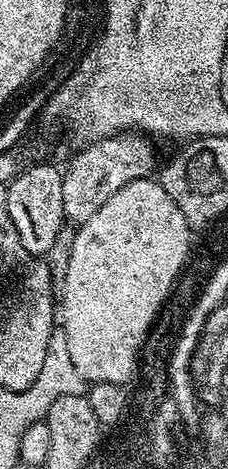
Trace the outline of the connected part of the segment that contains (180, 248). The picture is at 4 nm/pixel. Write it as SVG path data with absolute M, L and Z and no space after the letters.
M139 178L137 182L126 184L118 192L114 192L114 196L110 196L110 200L106 200L106 204L102 204L102 208L98 208L98 212L94 212L94 216L90 216L90 220L86 220L77 229L74 248L70 252L70 268L66 268L66 280L62 287L62 293L64 293L62 329L66 336L66 344L70 348L70 360L74 360L74 368L78 368L85 383L119 382L128 384L132 373L137 373L138 355L148 336L146 332L148 318L152 318L152 310L156 310L156 302L160 302L160 298L164 298L164 290L168 290L169 284L172 283L172 274L176 274L177 268L180 267L180 258L184 258L185 244L184 222L180 222L180 214L176 214L176 206L172 206L172 201L164 198L159 181L152 178Z

